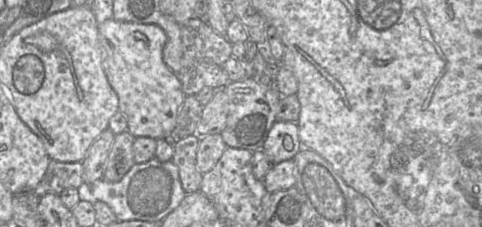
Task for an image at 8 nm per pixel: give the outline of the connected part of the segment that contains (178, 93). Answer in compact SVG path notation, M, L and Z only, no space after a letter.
M111 18L98 24L98 35L102 47L102 67L118 96L119 111L127 119L127 131L135 138L171 136L186 95L175 73L163 61L162 51L167 41L164 30L154 24L137 24Z

